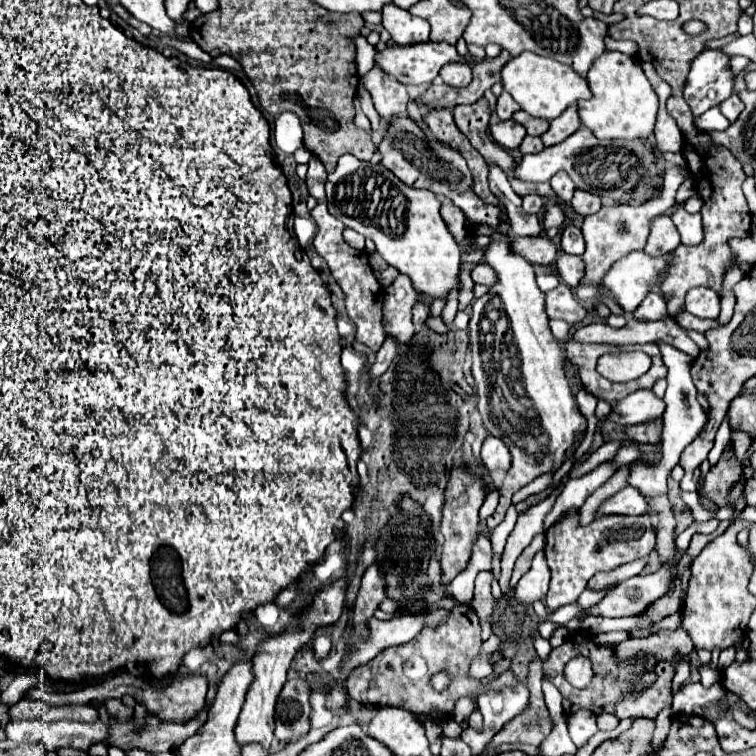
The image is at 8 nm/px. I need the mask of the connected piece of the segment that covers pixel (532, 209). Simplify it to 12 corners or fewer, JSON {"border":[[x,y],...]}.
{"border":[[539,195],[523,197],[523,211],[531,215],[543,213]]}

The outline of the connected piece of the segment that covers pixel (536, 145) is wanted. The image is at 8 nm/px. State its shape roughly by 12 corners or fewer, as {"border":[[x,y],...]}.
{"border":[[525,137],[519,145],[521,153],[537,153],[545,145],[541,137]]}

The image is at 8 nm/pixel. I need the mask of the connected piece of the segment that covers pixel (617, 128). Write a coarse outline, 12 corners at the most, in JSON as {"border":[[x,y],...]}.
{"border":[[605,51],[579,117],[597,139],[653,139],[659,97],[635,57]]}

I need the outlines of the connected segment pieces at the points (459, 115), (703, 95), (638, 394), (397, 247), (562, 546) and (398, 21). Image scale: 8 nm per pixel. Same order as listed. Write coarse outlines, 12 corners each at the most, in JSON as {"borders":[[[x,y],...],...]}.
{"borders":[[[483,97],[453,109],[459,131],[509,175],[515,161],[487,135],[489,105]],[[705,49],[683,89],[695,117],[725,101],[729,55]],[[639,389],[615,403],[609,421],[637,425],[661,417],[665,401]],[[339,157],[329,213],[417,291],[457,287],[461,249],[431,191]],[[569,509],[545,533],[549,611],[597,571],[647,557],[651,517]],[[389,3],[383,27],[399,45],[429,41],[429,23]]]}

